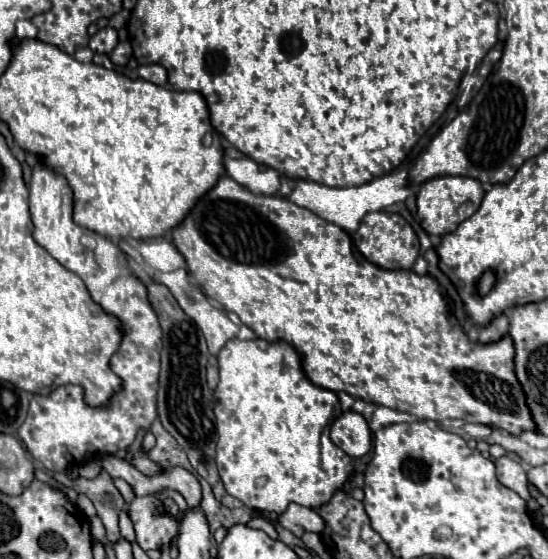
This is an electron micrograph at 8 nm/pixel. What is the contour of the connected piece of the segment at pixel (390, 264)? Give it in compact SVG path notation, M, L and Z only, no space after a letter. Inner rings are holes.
M385 211L367 213L359 229L353 233L353 243L367 261L383 269L411 269L419 255L419 239L415 231L397 213L385 213Z

